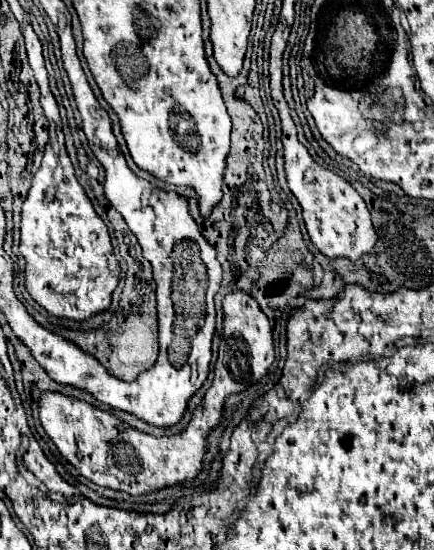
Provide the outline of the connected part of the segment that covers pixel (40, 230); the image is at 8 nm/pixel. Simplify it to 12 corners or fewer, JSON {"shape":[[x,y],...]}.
{"shape":[[51,135],[21,213],[25,287],[53,317],[107,311],[107,225]]}

